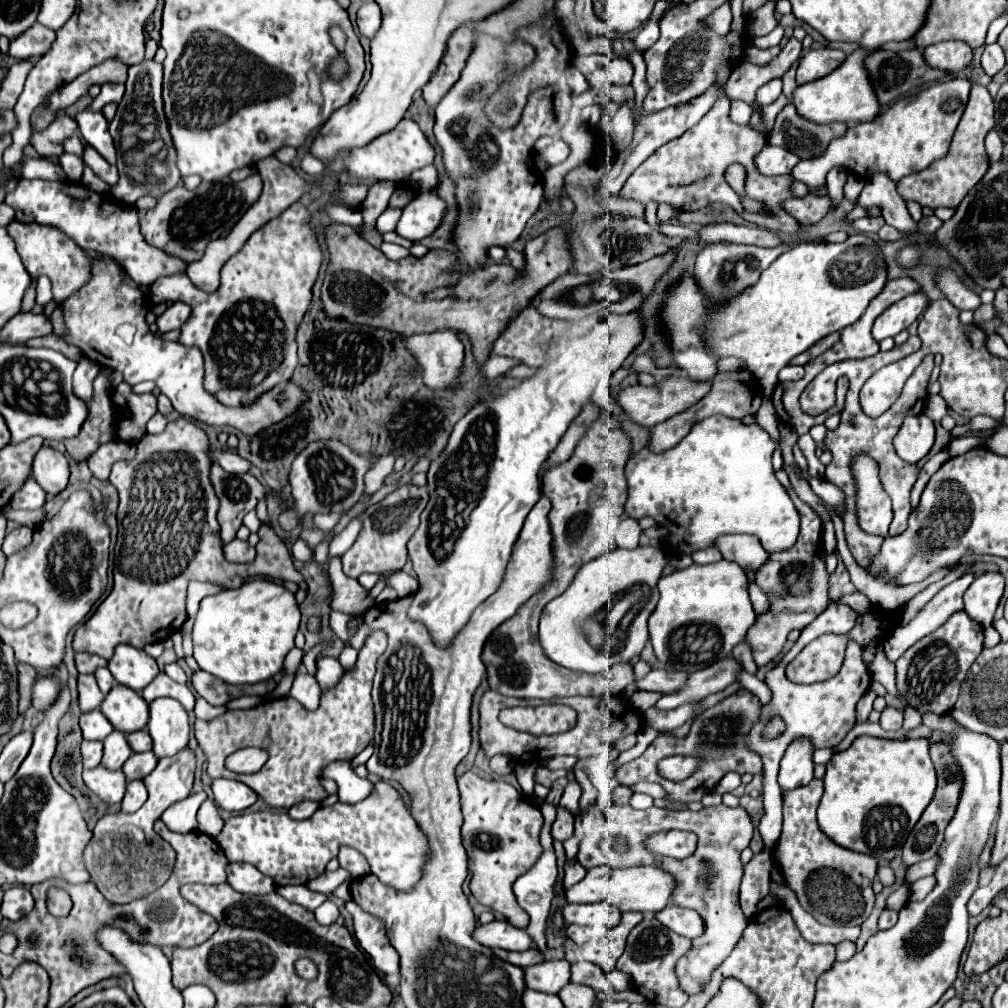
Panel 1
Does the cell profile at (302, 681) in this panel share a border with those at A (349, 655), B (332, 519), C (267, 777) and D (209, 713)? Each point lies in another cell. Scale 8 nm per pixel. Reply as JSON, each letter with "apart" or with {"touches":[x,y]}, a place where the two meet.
{"A":"apart","B":"apart","C":{"touches":[303,706]},"D":"apart"}

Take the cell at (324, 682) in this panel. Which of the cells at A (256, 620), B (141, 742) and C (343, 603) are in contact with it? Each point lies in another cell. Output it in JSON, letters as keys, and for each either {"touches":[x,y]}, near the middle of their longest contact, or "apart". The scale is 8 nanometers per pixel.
{"A":"apart","B":"apart","C":"apart"}

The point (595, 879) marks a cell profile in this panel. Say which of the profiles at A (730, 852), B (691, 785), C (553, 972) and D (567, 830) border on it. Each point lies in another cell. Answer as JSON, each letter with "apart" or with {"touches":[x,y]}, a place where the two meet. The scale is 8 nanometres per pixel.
{"A":{"touches":[650,865]},"B":"apart","C":"apart","D":"apart"}

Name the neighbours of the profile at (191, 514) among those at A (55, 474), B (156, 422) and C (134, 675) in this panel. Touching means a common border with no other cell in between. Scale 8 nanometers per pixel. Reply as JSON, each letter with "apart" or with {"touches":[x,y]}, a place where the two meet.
{"A":"apart","B":{"touches":[159,432]},"C":{"touches":[124,643]}}

